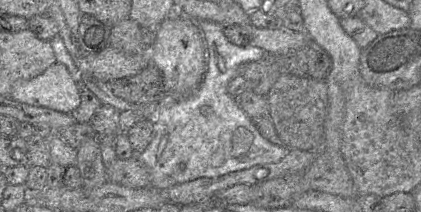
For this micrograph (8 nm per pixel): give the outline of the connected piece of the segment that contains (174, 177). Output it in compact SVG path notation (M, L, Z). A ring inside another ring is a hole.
M196 21L199 29L202 32L202 36L204 39L205 47L206 47L206 73L202 83L200 90L192 95L189 98L182 99L181 97L171 97L168 94L165 98L159 102L158 105L158 112L156 113L154 118L145 118L145 119L152 119L153 121L153 138L147 148L142 153L135 154L139 161L145 166L147 171L149 172L150 176L150 186L158 188L158 189L165 189L176 184L182 184L185 182L193 181L199 178L216 178L223 176L225 174L236 172L244 169L249 169L256 165L263 165L263 164L270 164L279 162L282 158L284 158L289 150L287 147L283 145L276 145L265 139L259 132L258 128L256 127L255 122L244 112L244 110L239 106L236 100L228 93L227 87L229 82L239 74L240 67L248 62L256 62L263 60L267 54L266 52L257 46L254 45L244 45L244 46L237 46L228 41L226 36L223 33L224 27L218 23L212 21Z

